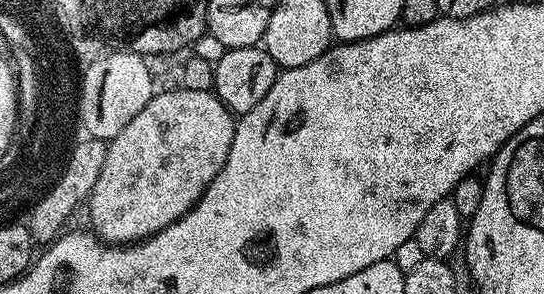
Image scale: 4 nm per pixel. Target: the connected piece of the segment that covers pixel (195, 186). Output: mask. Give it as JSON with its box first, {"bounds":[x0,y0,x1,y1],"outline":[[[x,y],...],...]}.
{"bounds":[86,87,238,243],"outline":[[[183,87],[157,92],[122,127],[117,137],[107,142],[106,159],[102,171],[92,184],[86,210],[92,216],[95,236],[104,243],[140,243],[187,216],[211,187],[211,183],[222,171],[230,155],[230,143],[234,143],[234,131],[238,128],[237,118],[231,109],[220,102],[212,91],[190,91]]]}

